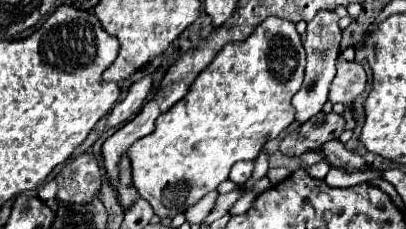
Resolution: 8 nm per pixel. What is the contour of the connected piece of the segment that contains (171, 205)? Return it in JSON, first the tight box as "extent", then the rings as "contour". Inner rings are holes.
{"extent":[129,17,305,213],"contour":[[[279,17],[265,19],[249,39],[225,45],[207,69],[189,87],[189,93],[177,101],[167,113],[157,117],[157,127],[143,141],[131,145],[129,159],[133,167],[133,185],[147,199],[155,213],[183,213],[209,191],[215,191],[237,161],[253,161],[261,147],[275,139],[295,121],[291,97],[299,91],[305,71],[305,51],[295,23]]]}

